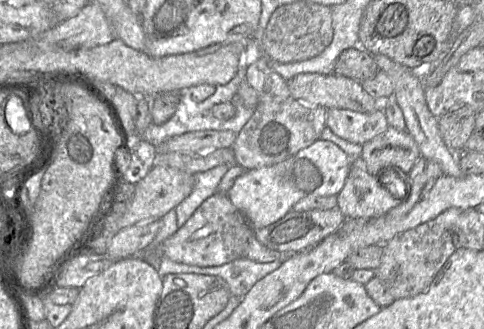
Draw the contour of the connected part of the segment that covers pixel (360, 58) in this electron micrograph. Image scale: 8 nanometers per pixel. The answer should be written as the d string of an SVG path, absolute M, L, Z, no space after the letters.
M360 45L344 50L336 60L334 73L363 82L380 71L374 56Z

